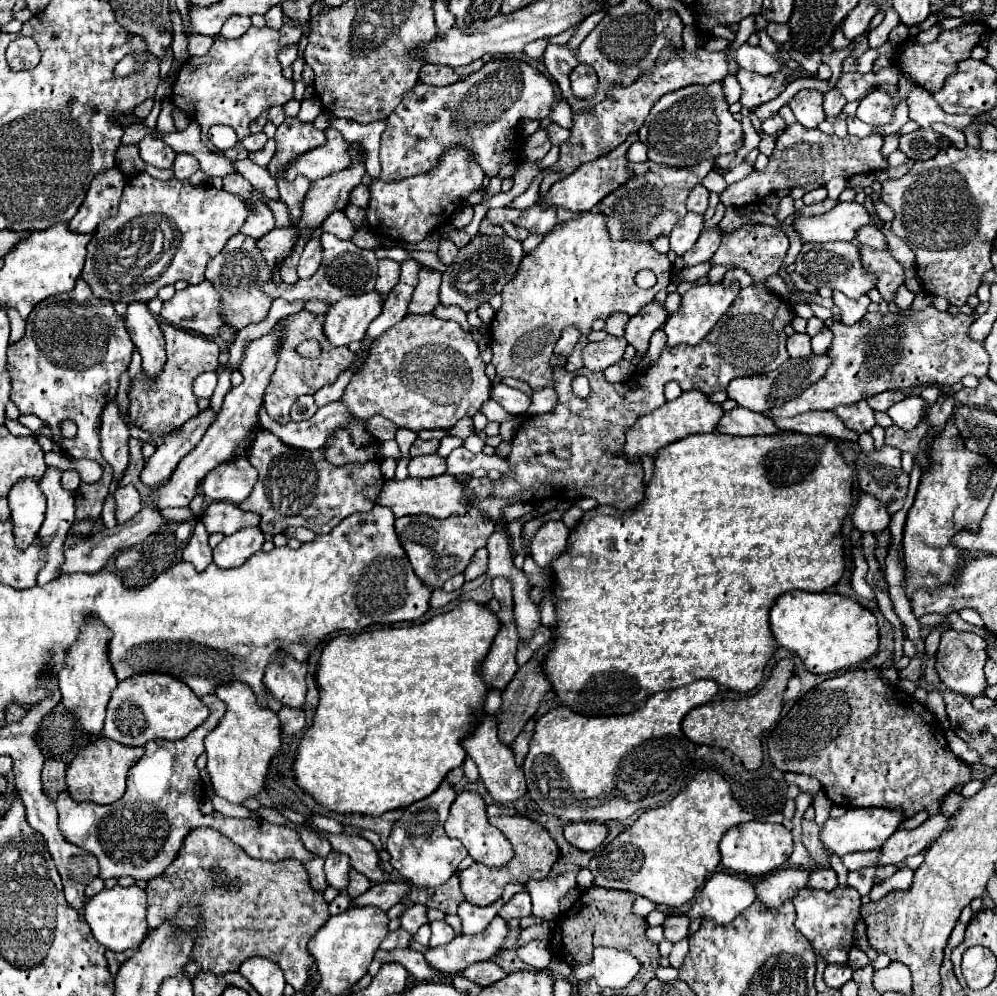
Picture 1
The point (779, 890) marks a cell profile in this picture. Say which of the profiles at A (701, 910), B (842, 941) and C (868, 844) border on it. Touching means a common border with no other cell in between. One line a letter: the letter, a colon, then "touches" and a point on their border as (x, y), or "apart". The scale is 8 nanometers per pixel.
A: touches (755, 891)
B: touches (797, 891)
C: apart

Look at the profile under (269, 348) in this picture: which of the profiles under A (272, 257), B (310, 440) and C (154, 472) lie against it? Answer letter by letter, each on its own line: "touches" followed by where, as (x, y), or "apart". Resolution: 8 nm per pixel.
A: apart
B: touches (257, 412)
C: touches (186, 454)

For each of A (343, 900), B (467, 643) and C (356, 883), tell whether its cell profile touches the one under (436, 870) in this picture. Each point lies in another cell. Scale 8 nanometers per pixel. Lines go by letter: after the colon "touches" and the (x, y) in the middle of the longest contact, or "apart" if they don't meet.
A: apart
B: touches (426, 796)
C: apart

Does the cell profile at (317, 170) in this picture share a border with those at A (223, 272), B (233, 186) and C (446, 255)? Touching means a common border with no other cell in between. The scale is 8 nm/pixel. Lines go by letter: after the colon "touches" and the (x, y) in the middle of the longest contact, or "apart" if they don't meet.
A: apart
B: apart
C: apart

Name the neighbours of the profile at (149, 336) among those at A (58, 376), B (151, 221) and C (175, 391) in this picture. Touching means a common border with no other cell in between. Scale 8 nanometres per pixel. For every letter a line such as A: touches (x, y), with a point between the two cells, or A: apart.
A: touches (128, 333)
B: touches (138, 302)
C: touches (165, 354)

